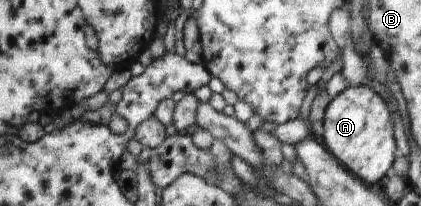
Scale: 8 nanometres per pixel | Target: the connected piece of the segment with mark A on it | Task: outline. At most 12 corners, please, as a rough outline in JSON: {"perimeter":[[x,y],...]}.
{"perimeter":[[367,85],[333,97],[327,150],[368,186],[399,153],[388,105]]}

